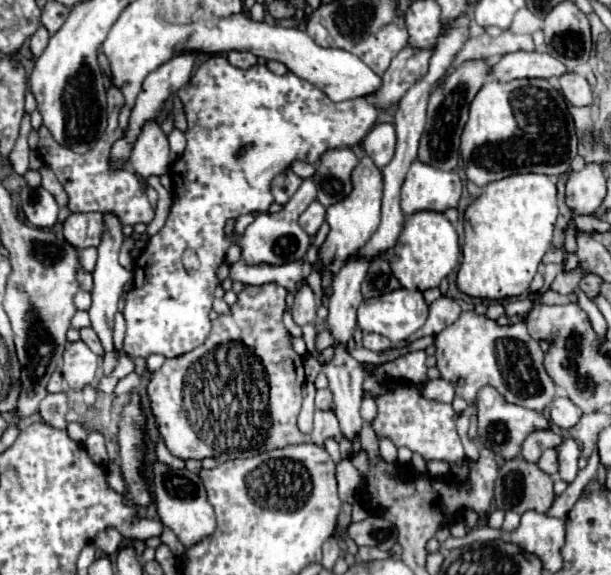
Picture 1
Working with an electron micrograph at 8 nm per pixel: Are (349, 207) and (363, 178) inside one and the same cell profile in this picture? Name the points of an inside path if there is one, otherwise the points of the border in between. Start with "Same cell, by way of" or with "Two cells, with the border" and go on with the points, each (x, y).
Same cell, by way of (363, 195)

